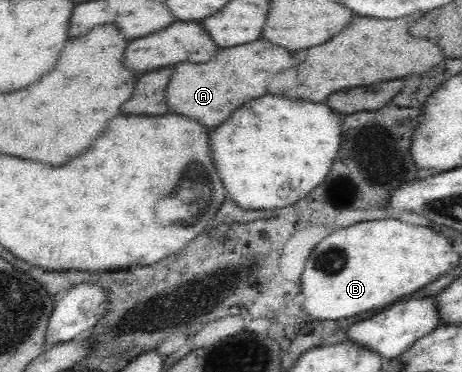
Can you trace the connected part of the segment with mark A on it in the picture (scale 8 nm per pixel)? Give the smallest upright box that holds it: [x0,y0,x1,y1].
[166,41,292,127]

